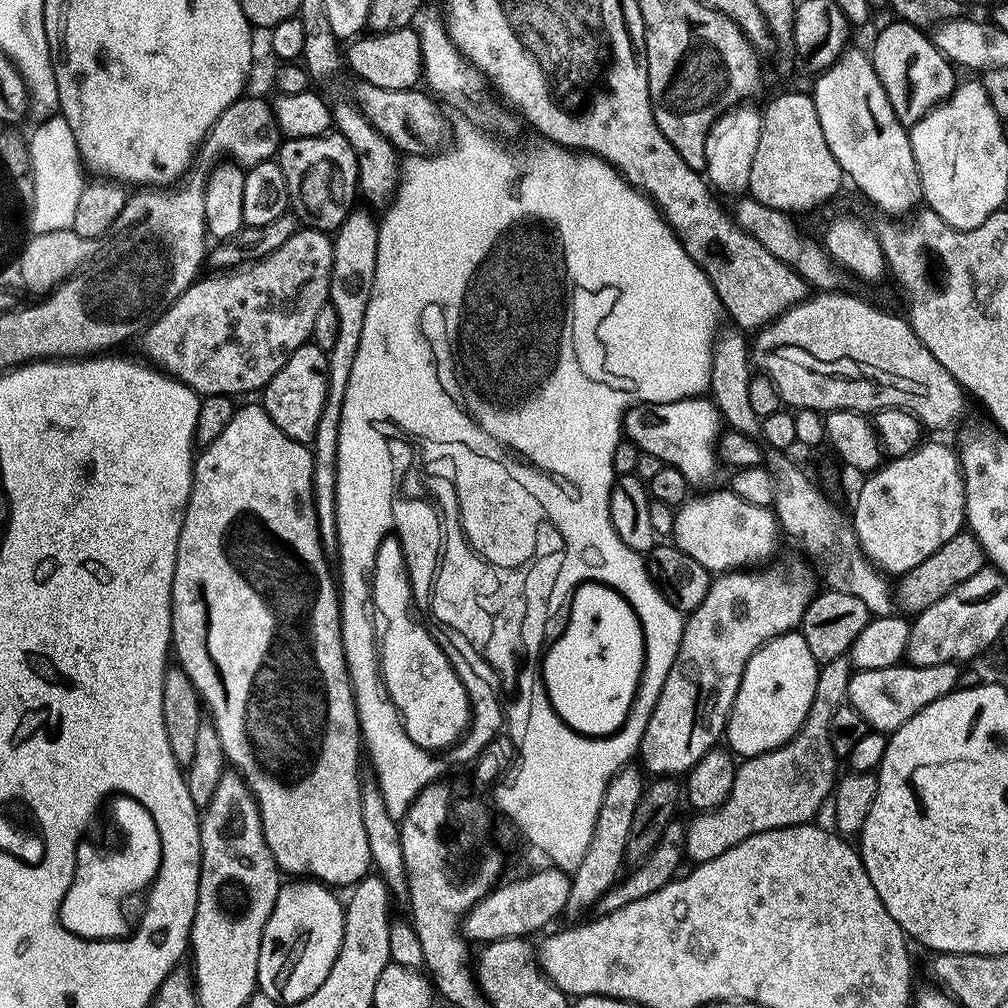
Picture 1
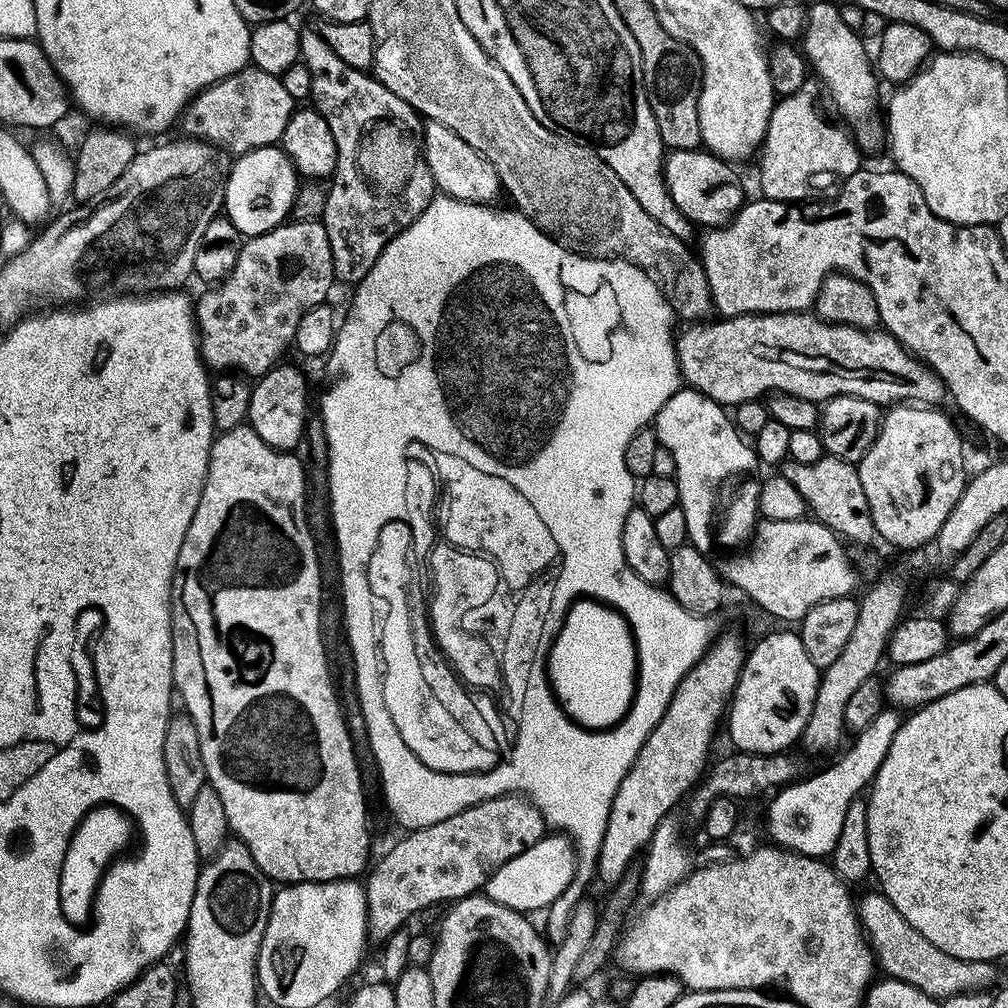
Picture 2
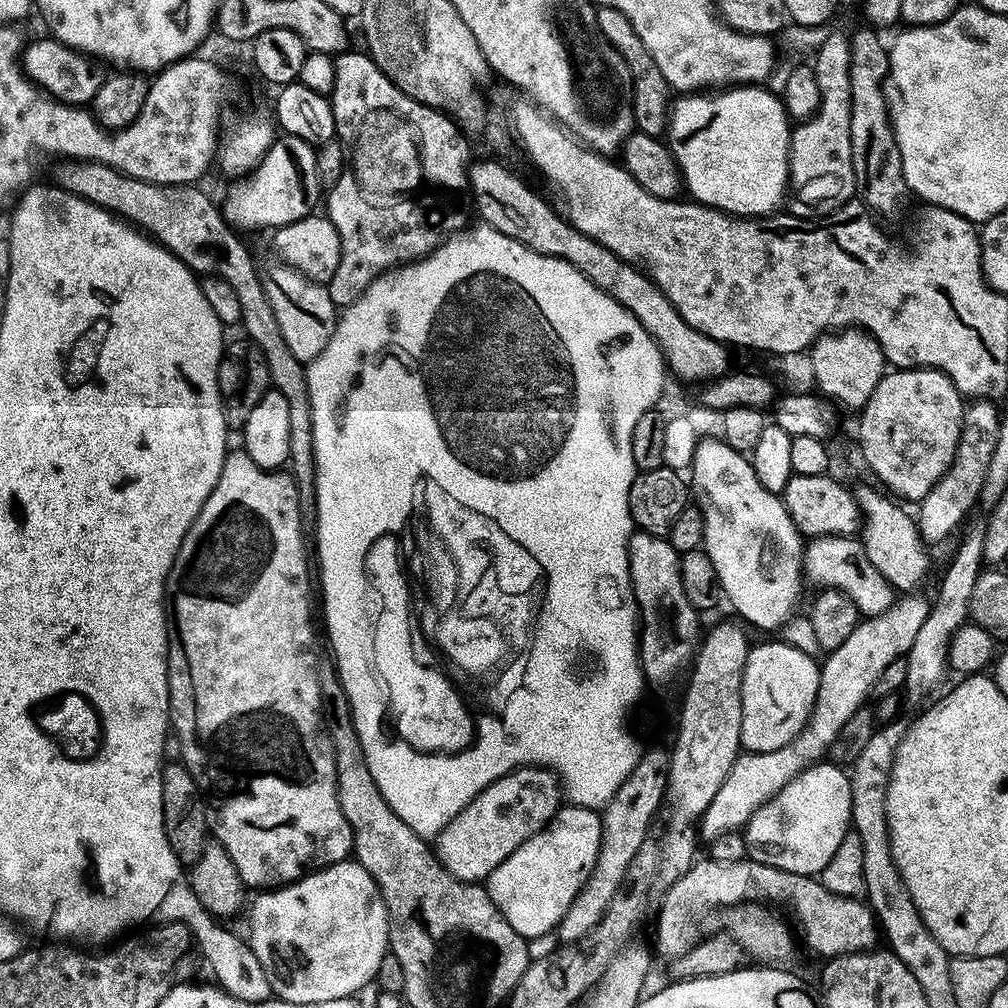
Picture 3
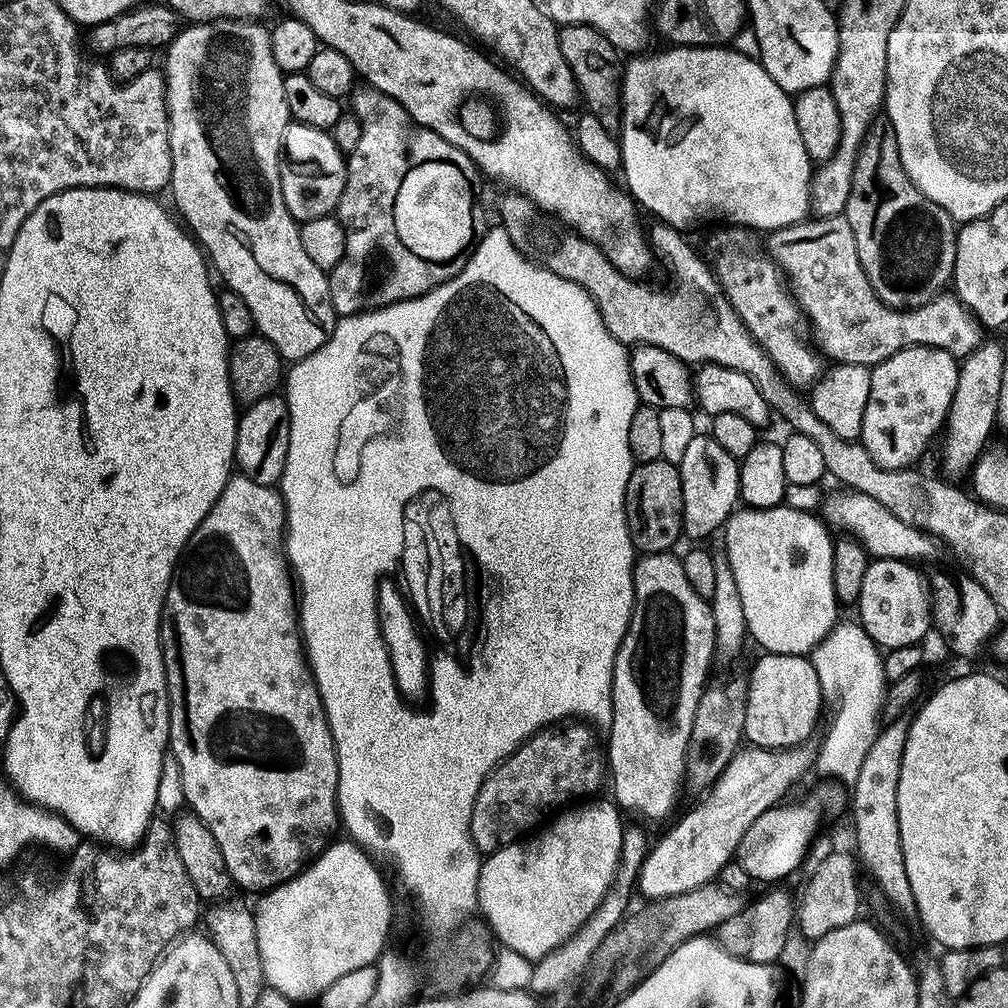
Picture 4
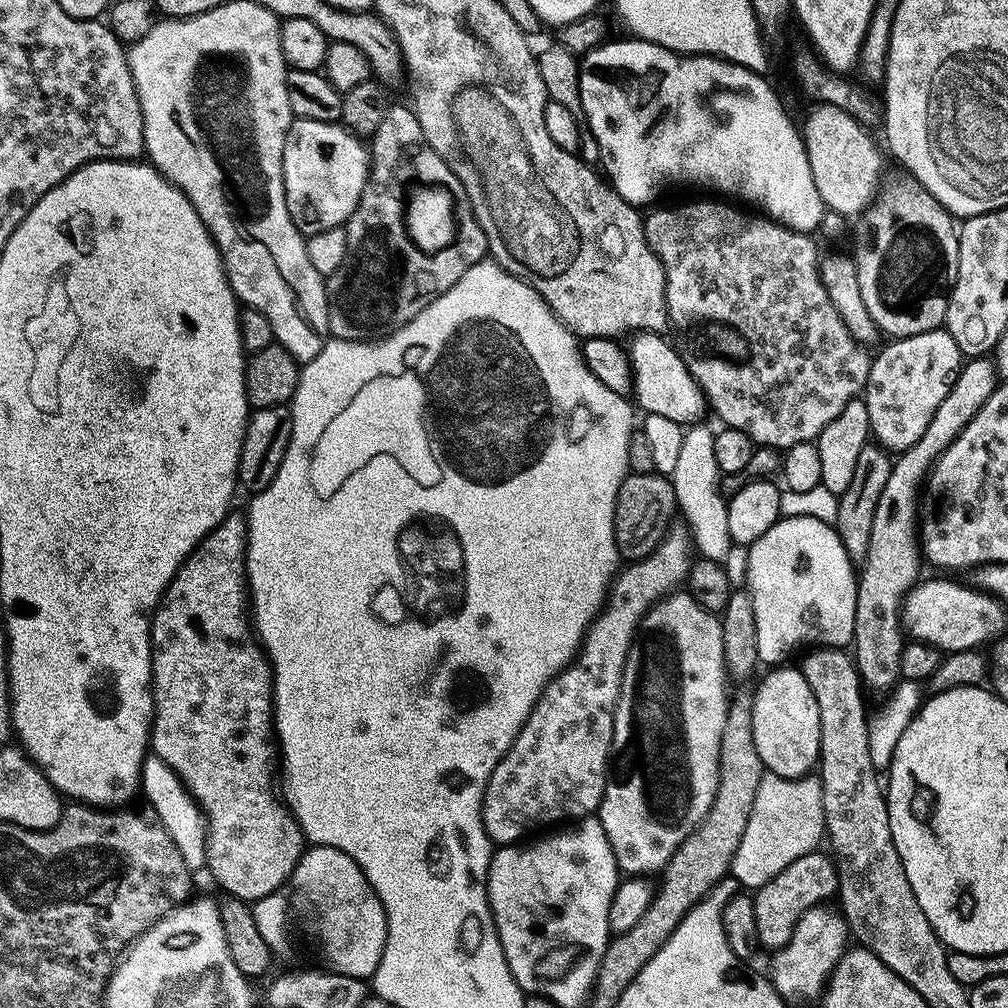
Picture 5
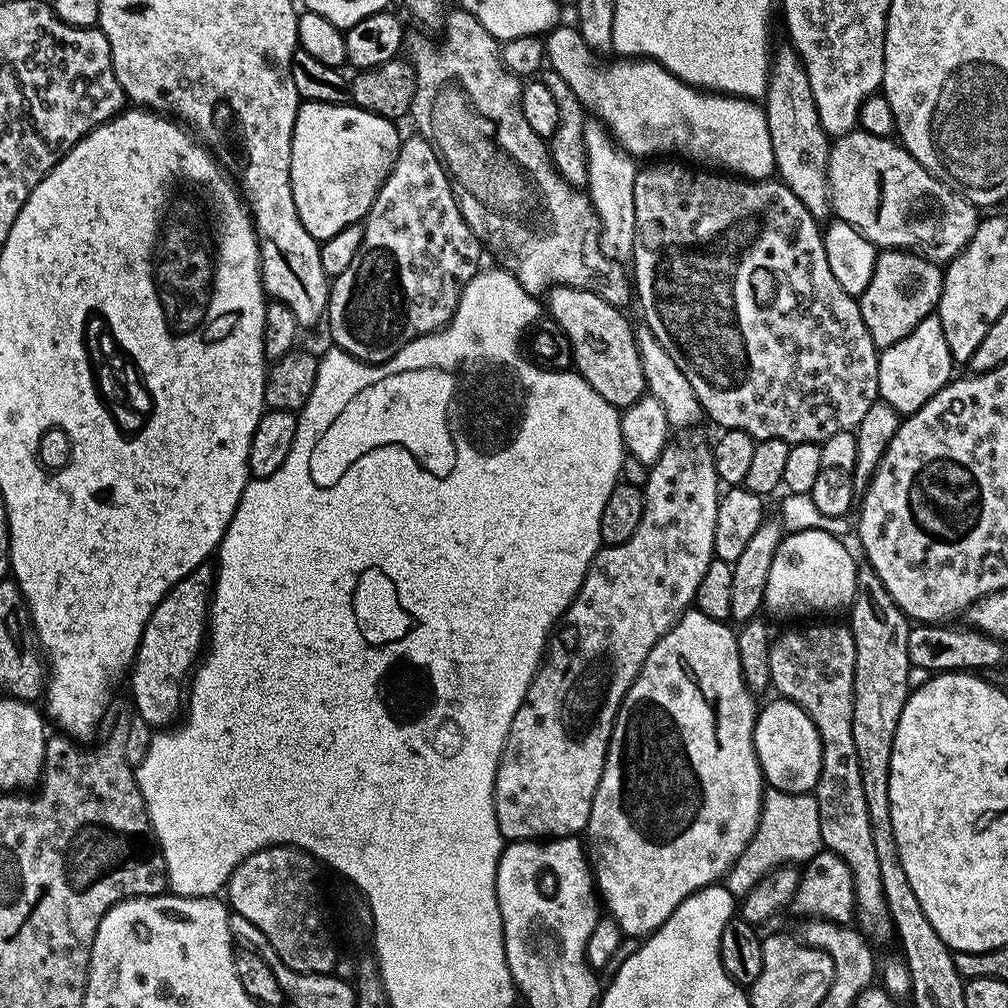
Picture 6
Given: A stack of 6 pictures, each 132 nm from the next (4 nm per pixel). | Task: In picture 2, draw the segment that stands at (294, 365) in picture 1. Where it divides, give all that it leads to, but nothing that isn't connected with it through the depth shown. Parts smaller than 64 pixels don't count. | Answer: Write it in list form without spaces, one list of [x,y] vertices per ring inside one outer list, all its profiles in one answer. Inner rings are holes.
[[[285,362],[277,363],[265,376],[252,384],[247,423],[271,448],[279,452],[292,452],[301,447],[306,436],[306,419],[309,417],[308,388],[304,385],[304,376],[296,368]]]

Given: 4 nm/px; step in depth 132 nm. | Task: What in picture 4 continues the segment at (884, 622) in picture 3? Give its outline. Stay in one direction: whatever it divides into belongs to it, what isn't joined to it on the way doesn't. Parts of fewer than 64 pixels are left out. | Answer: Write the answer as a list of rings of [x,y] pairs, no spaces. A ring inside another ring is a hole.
[[[805,742],[796,745],[795,748],[774,748],[771,750],[761,750],[755,746],[744,746],[737,751],[736,757],[729,762],[726,766],[726,770],[722,770],[722,774],[718,777],[712,787],[705,793],[705,796],[701,799],[702,802],[698,803],[692,810],[688,811],[658,842],[649,849],[648,856],[644,859],[643,866],[640,868],[640,872],[637,876],[637,891],[639,895],[644,895],[645,899],[654,901],[658,899],[664,899],[670,896],[677,896],[680,893],[688,893],[690,890],[698,889],[704,884],[711,883],[716,877],[719,877],[720,870],[726,862],[730,862],[737,855],[737,848],[739,843],[742,842],[743,835],[746,834],[750,826],[754,825],[756,819],[762,817],[762,814],[766,814],[771,808],[776,807],[783,801],[784,794],[791,790],[804,775],[807,774],[808,768],[813,767],[814,761],[818,755],[815,747],[811,748],[811,743]]]

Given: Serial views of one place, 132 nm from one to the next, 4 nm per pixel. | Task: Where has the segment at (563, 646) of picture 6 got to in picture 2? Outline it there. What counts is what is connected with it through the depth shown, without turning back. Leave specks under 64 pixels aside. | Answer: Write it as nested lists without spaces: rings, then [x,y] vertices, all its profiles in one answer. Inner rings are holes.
[[[509,794],[478,802],[434,826],[411,829],[381,858],[371,865],[368,881],[363,881],[364,897],[368,907],[368,934],[374,941],[384,942],[400,927],[407,925],[415,912],[431,904],[444,904],[479,893],[488,879],[510,858],[518,858],[522,850],[530,850],[546,834],[544,816],[523,794]]]

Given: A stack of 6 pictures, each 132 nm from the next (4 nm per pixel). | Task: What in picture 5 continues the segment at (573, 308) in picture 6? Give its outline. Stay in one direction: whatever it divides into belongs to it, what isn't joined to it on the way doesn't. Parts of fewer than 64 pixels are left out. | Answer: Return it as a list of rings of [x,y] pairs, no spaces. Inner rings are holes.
[[[640,332],[633,335],[633,342],[631,346],[628,346],[631,372],[633,374],[633,399],[638,400],[638,402],[636,401],[637,407],[640,406],[643,413],[649,415],[661,414],[664,418],[670,418],[672,422],[681,426],[691,426],[699,423],[704,418],[704,412],[707,413],[708,410],[707,397],[698,386],[695,378],[690,374],[684,357],[673,345],[671,347],[662,339],[664,338],[656,332]]]

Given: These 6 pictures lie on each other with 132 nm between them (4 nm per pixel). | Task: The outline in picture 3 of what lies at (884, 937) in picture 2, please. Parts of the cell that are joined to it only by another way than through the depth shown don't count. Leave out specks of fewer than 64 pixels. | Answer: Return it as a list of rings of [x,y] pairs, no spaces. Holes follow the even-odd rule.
[[[711,858],[697,859],[696,863],[686,875],[674,883],[664,893],[664,901],[660,904],[660,917],[656,920],[656,948],[654,952],[657,957],[665,956],[665,961],[671,962],[682,954],[690,951],[697,944],[700,923],[707,916],[715,914],[719,908],[731,910],[741,904],[754,904],[767,902],[769,905],[789,904],[796,920],[800,923],[800,932],[804,940],[823,958],[833,956],[844,956],[848,952],[866,952],[877,947],[878,925],[876,916],[863,899],[854,896],[839,896],[826,886],[820,884],[815,875],[788,873],[786,870],[778,869],[777,866],[763,865],[752,859],[742,862],[718,862]]]

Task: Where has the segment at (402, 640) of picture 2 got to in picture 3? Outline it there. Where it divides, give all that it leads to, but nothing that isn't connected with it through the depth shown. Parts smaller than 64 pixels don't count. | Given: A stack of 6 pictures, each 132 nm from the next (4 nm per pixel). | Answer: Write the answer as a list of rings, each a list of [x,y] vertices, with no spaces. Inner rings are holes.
[[[395,535],[378,538],[364,559],[364,575],[374,589],[375,599],[377,596],[384,603],[384,609],[374,616],[372,657],[376,675],[384,685],[394,732],[417,752],[463,752],[474,744],[474,716],[465,697],[456,693],[447,674],[436,665],[437,653],[432,653],[427,642],[416,633],[418,628],[408,605],[412,596],[408,593],[408,580],[404,577],[406,560],[400,557],[400,544],[396,540],[399,539]]]

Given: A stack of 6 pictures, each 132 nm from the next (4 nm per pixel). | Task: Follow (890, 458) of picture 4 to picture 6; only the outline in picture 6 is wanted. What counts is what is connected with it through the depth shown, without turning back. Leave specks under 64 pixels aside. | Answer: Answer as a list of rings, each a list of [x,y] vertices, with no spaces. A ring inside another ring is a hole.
[[[939,315],[927,316],[906,338],[894,342],[894,346],[880,352],[878,362],[879,399],[885,400],[901,414],[916,412],[926,402],[942,390],[953,379],[954,361],[950,346],[946,346],[946,334],[942,334],[942,322]]]

